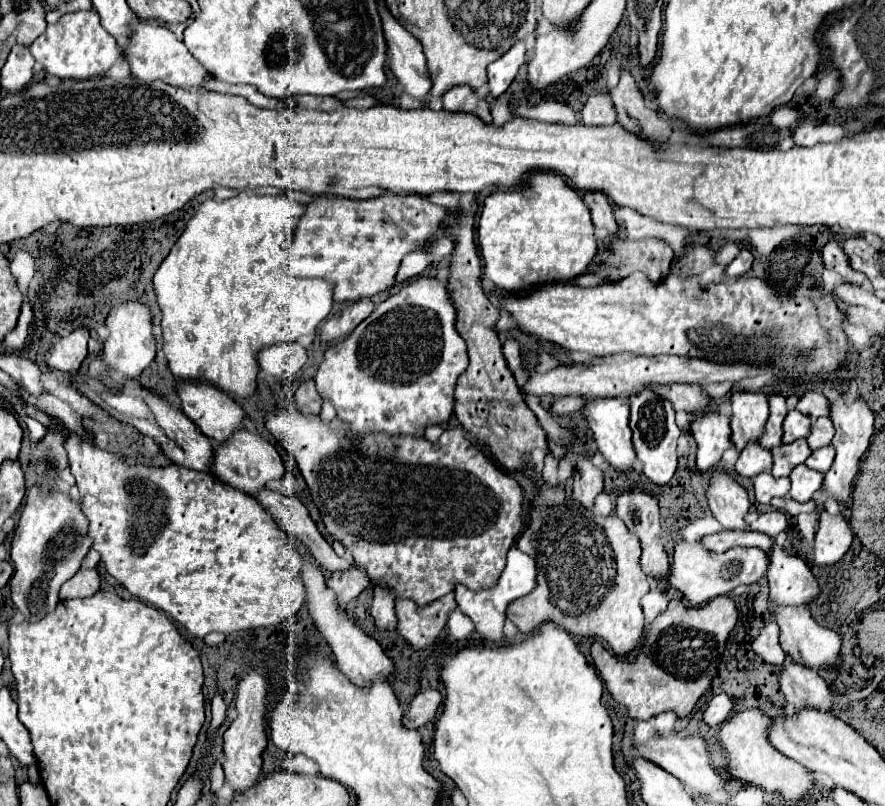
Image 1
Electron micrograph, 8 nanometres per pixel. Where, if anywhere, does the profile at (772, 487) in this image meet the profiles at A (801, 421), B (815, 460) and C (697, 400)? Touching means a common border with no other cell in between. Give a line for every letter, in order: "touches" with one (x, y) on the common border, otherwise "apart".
A: apart
B: apart
C: apart

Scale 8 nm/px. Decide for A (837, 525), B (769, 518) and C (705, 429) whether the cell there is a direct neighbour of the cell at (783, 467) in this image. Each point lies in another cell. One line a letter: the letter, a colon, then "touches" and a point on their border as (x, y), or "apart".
A: apart
B: apart
C: apart

